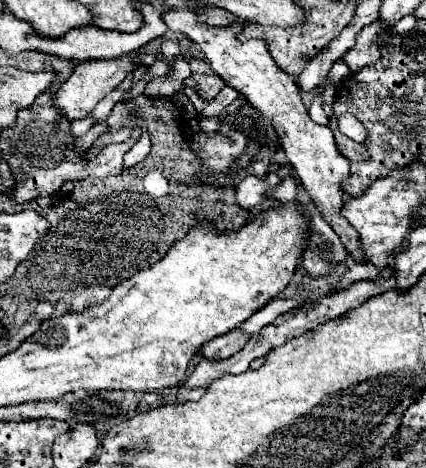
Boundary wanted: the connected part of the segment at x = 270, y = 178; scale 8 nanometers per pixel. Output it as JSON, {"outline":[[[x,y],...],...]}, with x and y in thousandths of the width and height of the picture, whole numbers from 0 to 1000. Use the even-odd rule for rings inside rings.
{"outline":[[[634,368],[620,380],[606,376],[577,376],[559,397],[554,397],[554,440],[587,449],[587,444],[615,444],[629,436],[629,423],[620,423],[620,410],[629,402],[653,397],[662,385],[643,368]]]}

